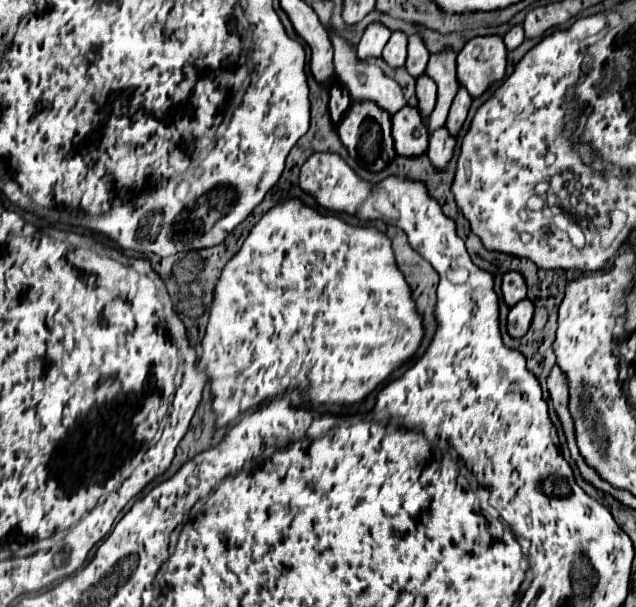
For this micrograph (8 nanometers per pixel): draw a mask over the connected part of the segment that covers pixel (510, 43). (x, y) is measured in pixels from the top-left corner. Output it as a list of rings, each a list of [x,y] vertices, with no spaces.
[[[517,25],[517,27],[513,27],[505,37],[503,37],[503,41],[505,41],[505,47],[507,47],[507,51],[513,51],[513,49],[517,49],[521,43],[523,43],[523,27],[521,25]]]

